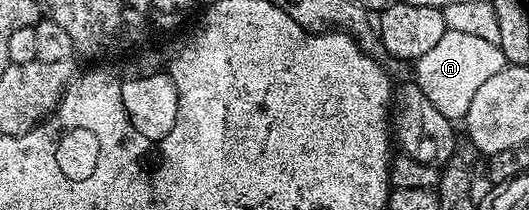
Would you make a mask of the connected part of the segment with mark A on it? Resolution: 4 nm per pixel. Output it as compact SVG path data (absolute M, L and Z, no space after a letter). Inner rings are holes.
M446 29L442 38L435 43L435 48L415 59L415 81L423 96L427 96L427 100L431 100L431 104L435 104L435 108L439 108L449 122L457 124L467 116L467 108L471 108L475 92L479 92L481 85L491 80L491 76L495 76L495 72L506 65L503 52L497 44L470 33Z

